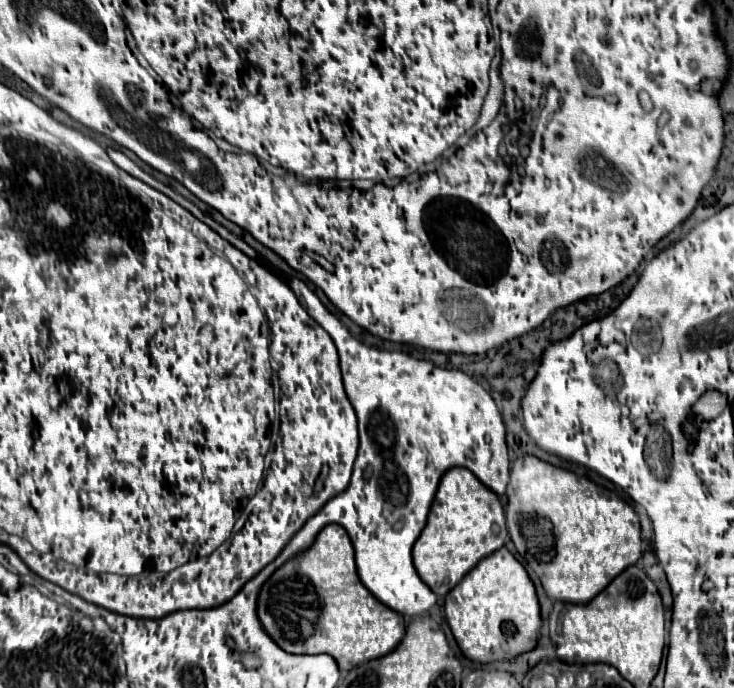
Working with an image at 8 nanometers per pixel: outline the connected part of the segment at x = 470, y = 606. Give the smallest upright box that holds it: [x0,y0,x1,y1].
[445,546,541,660]

